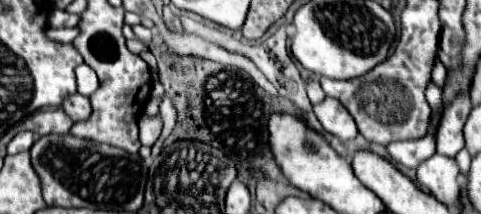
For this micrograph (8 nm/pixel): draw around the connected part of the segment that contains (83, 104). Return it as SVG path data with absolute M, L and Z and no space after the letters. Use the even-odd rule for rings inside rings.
M76 93L70 95L70 99L66 99L66 103L62 103L62 109L74 119L74 121L84 121L90 117L90 101L88 97Z

